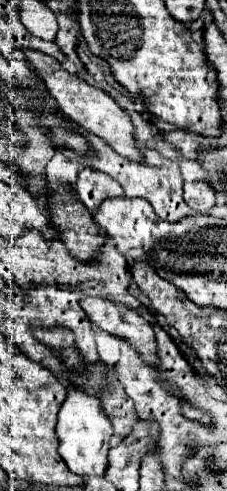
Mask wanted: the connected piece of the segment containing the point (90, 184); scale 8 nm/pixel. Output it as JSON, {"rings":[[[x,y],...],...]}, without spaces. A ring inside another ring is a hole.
{"rings":[[[86,167],[78,175],[76,193],[78,193],[78,199],[88,207],[90,213],[96,211],[96,207],[100,207],[100,203],[104,199],[124,195],[122,187],[114,179],[110,179],[102,171],[96,171],[96,169],[90,169],[90,167]]]}

